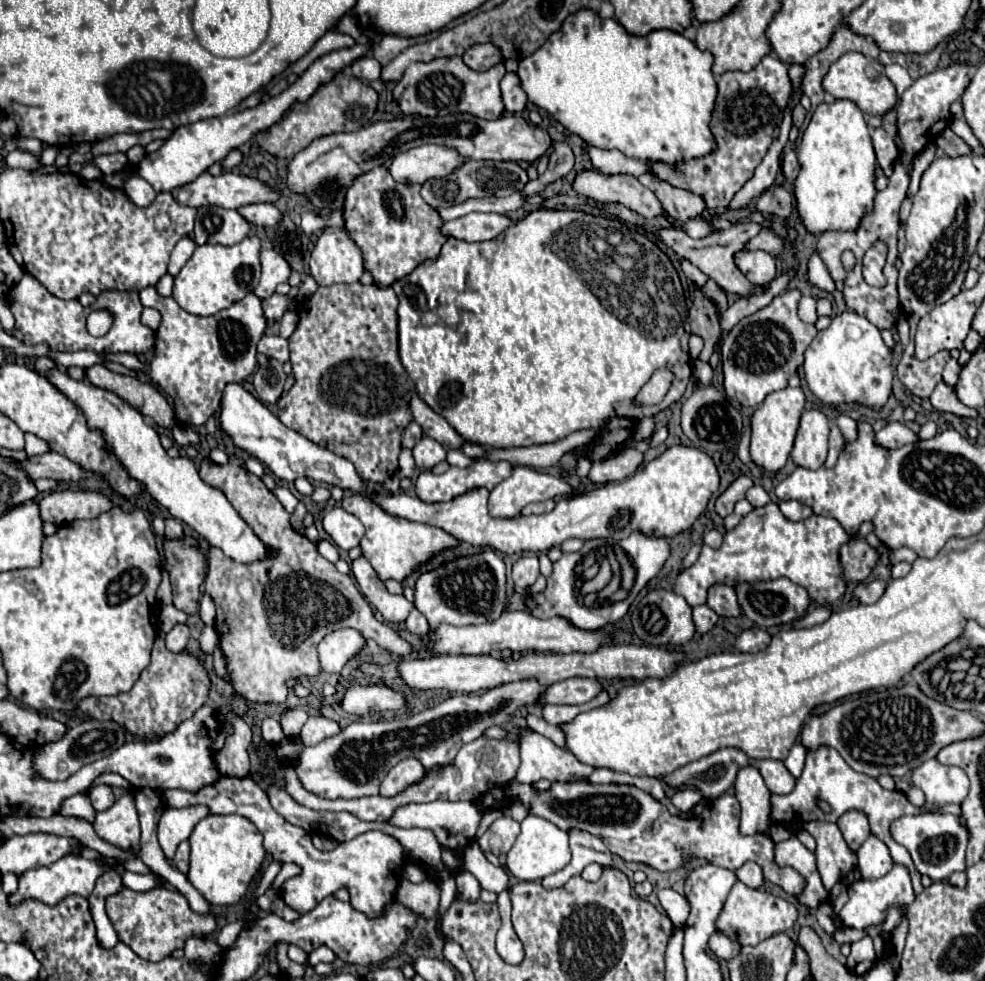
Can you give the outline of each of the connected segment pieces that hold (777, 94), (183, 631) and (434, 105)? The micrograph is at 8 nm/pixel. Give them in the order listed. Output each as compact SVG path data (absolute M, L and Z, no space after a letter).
M766 55L750 73L730 71L718 77L718 99L712 117L712 133L718 149L706 157L692 159L688 163L666 165L650 163L652 173L674 187L684 187L704 195L708 209L724 211L734 193L754 175L754 169L764 159L772 145L774 129L780 127L784 109L792 95L792 81L788 77L788 65L774 55Z
M174 625L172 631L166 635L166 647L174 653L178 651L184 651L186 645L188 645L188 639L190 639L190 629L188 625Z
M442 57L428 63L412 63L404 77L394 87L394 99L398 101L404 115L436 117L448 113L470 113L480 119L498 119L504 113L500 97L500 79L506 69L502 63L488 71L472 71L462 57Z

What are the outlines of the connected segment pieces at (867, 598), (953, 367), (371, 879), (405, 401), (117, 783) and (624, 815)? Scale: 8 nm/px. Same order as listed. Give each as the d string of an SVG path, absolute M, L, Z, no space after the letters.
M880 579L870 581L870 583L860 583L854 589L854 597L860 603L874 603L876 599L880 599L880 595L884 593L884 589L886 589L886 583L880 581Z
M950 359L950 361L946 363L946 367L944 367L944 381L954 387L956 381L958 381L960 371L962 371L962 367L958 365L958 361L956 361L956 359Z
M220 777L214 785L202 787L196 793L190 791L164 791L162 801L166 807L190 807L190 805L208 805L212 813L220 815L242 815L250 819L260 833L264 833L264 849L272 855L274 861L280 863L296 863L300 865L300 875L288 879L280 895L286 901L288 907L292 907L298 913L310 911L320 903L320 899L332 895L338 889L348 889L352 907L356 911L362 911L370 919L376 919L384 913L384 909L394 901L396 887L402 879L402 865L404 865L404 853L400 843L392 839L390 835L384 835L382 831L368 831L358 837L354 837L348 843L340 843L334 851L318 851L312 845L310 833L306 833L302 827L296 827L288 823L284 817L276 815L272 811L272 805L268 801L268 795L262 791L262 787L252 777Z
M336 283L336 285L328 285L328 287L318 287L316 293L302 301L300 309L298 309L298 327L292 333L290 341L290 363L294 369L294 385L292 389L278 401L278 419L288 427L294 429L296 433L300 433L302 437L314 441L316 445L330 449L332 453L348 459L354 463L358 475L364 481L374 481L374 483L382 483L384 479L392 477L398 469L398 455L402 449L402 433L408 427L408 423L412 421L412 411L410 411L410 399L414 395L414 385L408 385L408 373L400 363L400 355L398 355L398 315L396 315L396 307L398 307L398 297L394 293L392 287L380 289L376 285L362 285L362 283Z
M104 773L104 775L100 775L100 779L96 779L96 783L106 783L110 787L122 787L124 791L132 791L134 789L132 783L128 783L124 777L120 777L116 773Z
M516 779L500 785L500 805L510 805L512 801L520 801L528 807L530 815L542 817L556 827L570 831L580 829L588 831L604 841L610 853L620 855L624 861L640 861L658 871L676 871L682 867L684 857L706 859L718 867L736 871L746 861L756 861L764 877L776 885L780 885L788 895L798 895L804 889L804 879L788 867L778 867L774 863L774 843L768 835L742 835L738 831L740 803L734 795L720 795L700 813L700 817L680 819L668 813L668 809L656 801L652 795L644 793L632 785L592 785L584 783L552 783L550 789L540 791L534 785L518 783Z

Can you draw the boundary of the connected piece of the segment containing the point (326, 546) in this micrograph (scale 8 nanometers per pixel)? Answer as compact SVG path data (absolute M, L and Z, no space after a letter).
M320 541L320 543L318 543L318 551L320 551L320 555L326 557L330 563L336 563L336 561L340 559L338 549L336 549L330 541Z

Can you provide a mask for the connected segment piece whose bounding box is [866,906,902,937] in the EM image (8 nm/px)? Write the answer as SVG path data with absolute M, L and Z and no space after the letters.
M898 906L888 907L884 923L881 925L870 925L870 927L866 927L866 933L871 937L875 937L883 932L891 932L902 920L900 908L901 907Z

